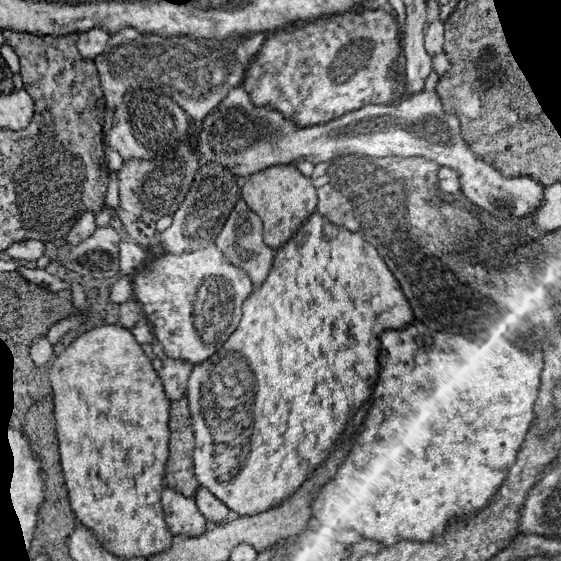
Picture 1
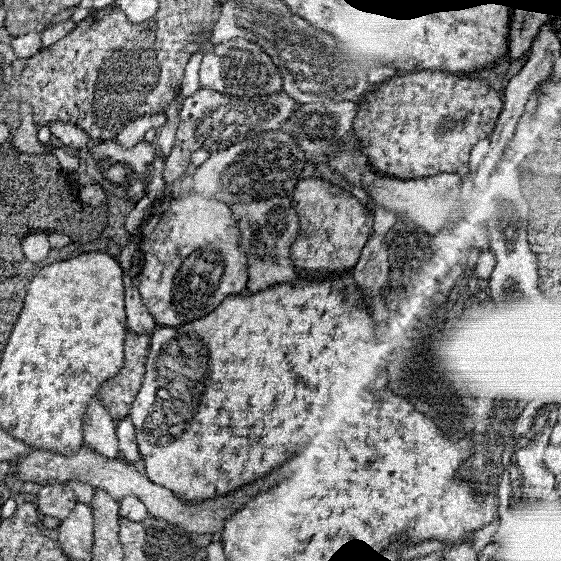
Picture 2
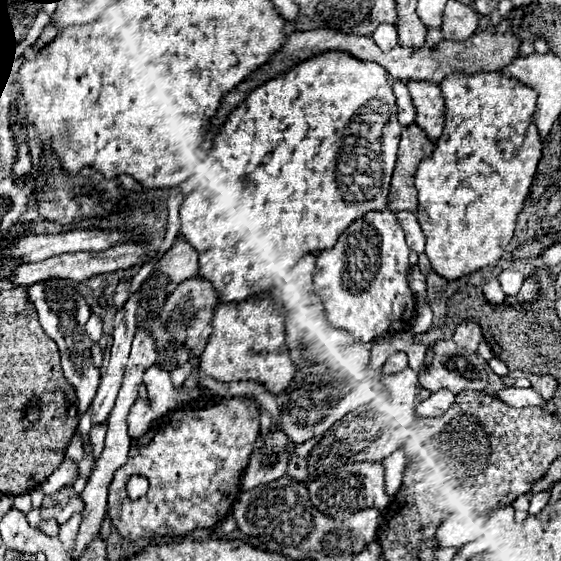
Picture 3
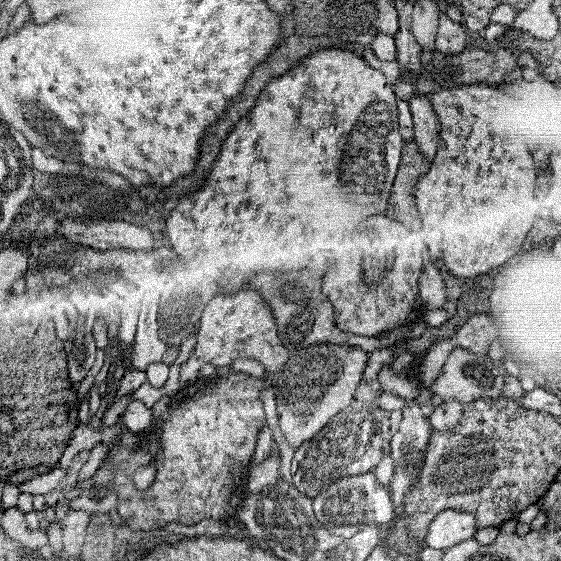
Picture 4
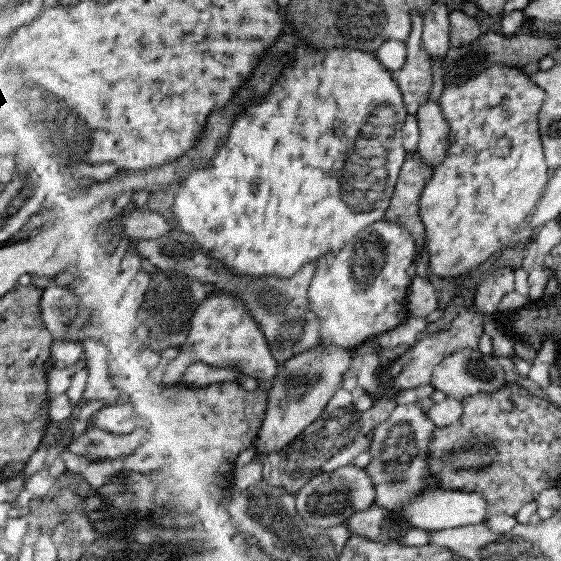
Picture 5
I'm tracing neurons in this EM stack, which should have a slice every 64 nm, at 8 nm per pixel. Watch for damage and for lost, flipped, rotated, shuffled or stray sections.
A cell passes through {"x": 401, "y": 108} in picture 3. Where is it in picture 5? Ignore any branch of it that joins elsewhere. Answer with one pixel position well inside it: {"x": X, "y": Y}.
{"x": 411, "y": 136}

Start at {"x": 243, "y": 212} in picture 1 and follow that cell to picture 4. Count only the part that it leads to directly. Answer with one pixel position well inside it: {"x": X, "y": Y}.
{"x": 306, "y": 319}

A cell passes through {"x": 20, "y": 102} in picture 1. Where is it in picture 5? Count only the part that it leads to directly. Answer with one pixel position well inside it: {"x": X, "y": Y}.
{"x": 402, "y": 437}

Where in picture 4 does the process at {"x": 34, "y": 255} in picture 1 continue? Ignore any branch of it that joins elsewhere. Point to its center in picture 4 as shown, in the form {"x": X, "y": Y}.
{"x": 540, "y": 400}

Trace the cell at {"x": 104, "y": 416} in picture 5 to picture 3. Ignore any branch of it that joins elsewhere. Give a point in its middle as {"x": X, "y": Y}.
{"x": 161, "y": 397}

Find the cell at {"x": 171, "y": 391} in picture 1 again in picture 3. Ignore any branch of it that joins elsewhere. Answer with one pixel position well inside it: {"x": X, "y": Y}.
{"x": 415, "y": 237}

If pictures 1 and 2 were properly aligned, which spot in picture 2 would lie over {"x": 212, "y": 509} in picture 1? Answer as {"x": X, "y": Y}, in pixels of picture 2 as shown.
{"x": 129, "y": 451}

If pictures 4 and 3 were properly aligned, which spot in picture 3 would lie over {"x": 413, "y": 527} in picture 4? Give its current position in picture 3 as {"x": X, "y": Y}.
{"x": 415, "y": 518}

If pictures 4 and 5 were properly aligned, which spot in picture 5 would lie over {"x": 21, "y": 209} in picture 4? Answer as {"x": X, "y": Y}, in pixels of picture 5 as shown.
{"x": 21, "y": 218}

